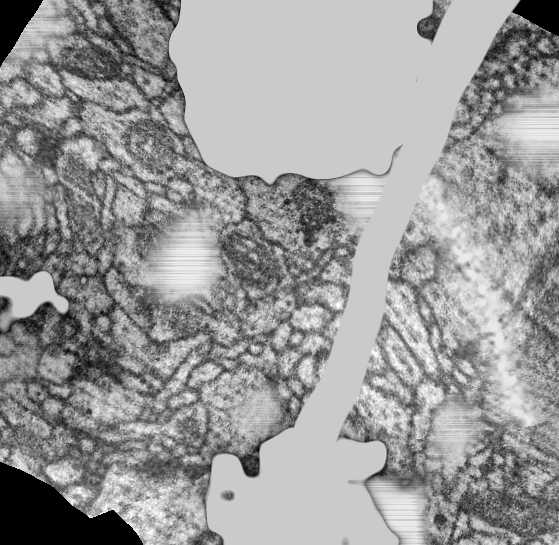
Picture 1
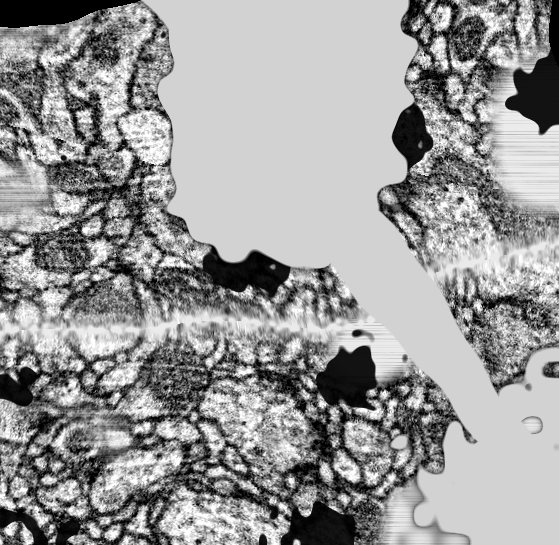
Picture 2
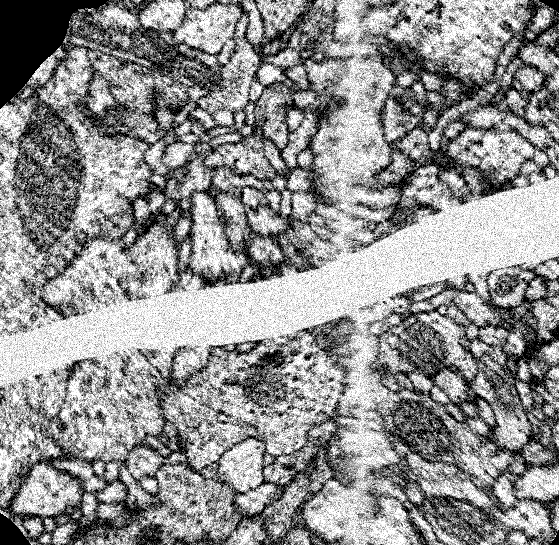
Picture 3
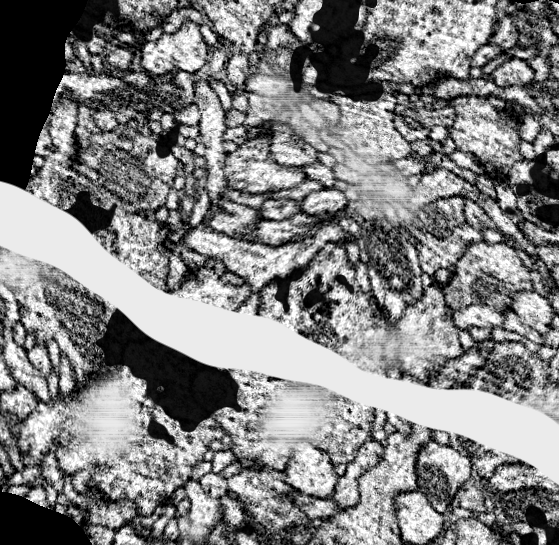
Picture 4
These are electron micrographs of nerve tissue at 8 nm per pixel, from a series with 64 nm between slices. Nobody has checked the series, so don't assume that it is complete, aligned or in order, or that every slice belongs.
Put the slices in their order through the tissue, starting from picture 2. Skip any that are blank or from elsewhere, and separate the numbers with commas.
2, 3, 1, 4

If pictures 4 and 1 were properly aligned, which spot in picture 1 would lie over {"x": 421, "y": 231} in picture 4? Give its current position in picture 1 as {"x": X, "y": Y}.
{"x": 216, "y": 296}

